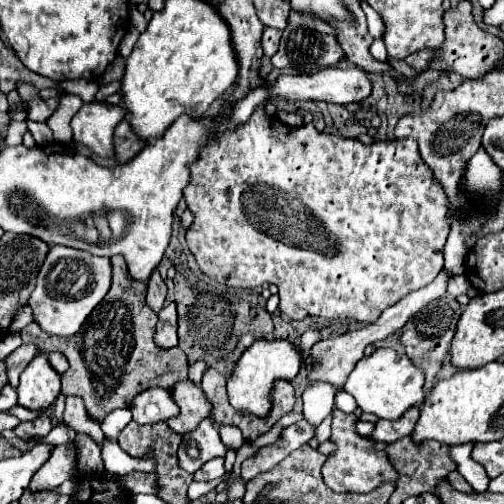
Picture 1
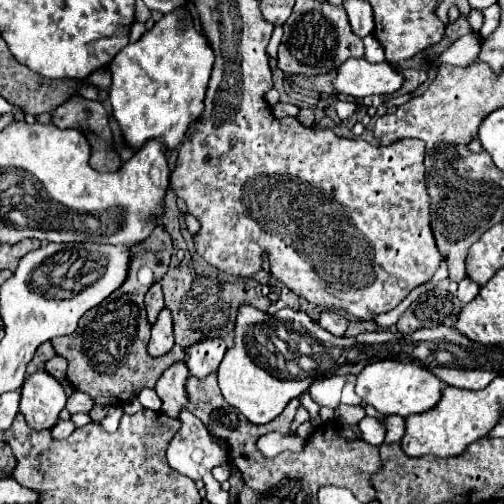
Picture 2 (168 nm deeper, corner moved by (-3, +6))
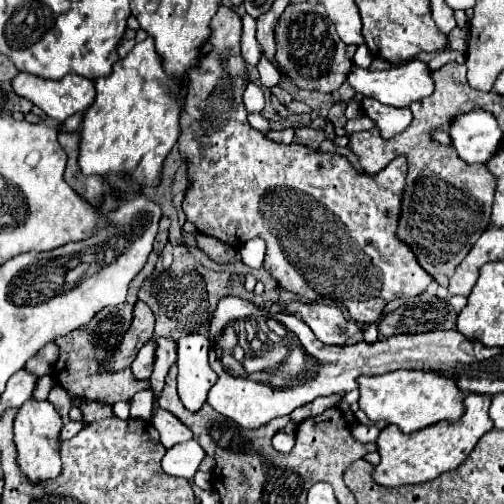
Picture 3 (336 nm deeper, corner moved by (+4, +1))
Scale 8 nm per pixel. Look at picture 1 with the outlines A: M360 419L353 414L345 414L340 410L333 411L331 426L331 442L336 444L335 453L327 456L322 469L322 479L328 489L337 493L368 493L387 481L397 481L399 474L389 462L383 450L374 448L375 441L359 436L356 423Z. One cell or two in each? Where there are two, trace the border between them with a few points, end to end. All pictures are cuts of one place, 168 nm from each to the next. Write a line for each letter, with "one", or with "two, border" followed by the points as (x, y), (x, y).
A: one

